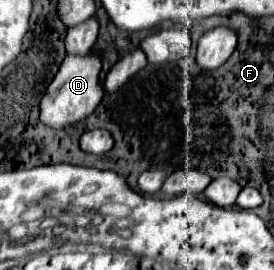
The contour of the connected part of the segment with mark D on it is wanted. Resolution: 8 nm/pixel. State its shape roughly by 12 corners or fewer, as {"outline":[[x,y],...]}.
{"outline":[[67,54],[41,100],[51,128],[87,118],[103,98],[101,54]]}

